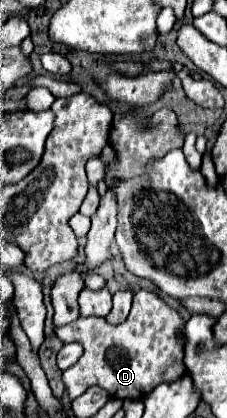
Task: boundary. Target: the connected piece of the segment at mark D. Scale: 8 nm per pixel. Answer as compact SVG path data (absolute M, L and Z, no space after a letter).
M140 290L134 294L132 310L122 324L114 326L114 324L108 324L106 318L96 318L96 316L78 318L76 322L70 322L70 324L58 328L58 338L64 344L78 342L84 346L82 358L72 368L64 370L64 374L62 374L62 382L66 386L70 400L84 394L84 390L90 386L104 388L112 398L120 398L120 400L126 400L126 398L138 400L140 398L142 400L158 384L176 382L186 372L186 366L184 366L184 346L186 346L186 342L184 342L184 318L180 316L178 310L168 306L158 294L148 292L148 290Z

